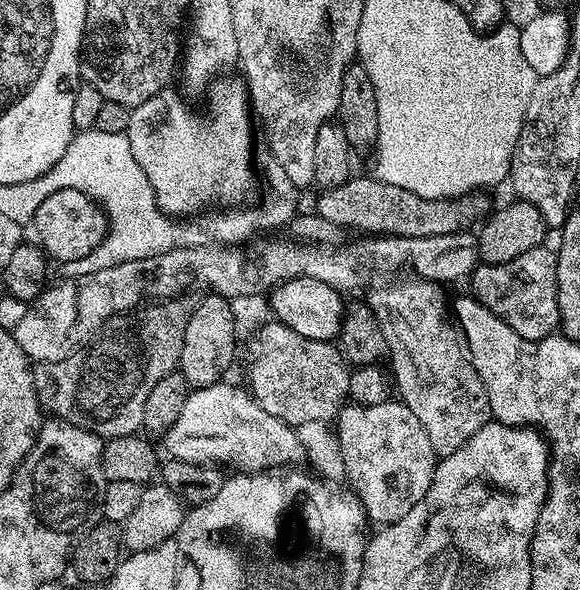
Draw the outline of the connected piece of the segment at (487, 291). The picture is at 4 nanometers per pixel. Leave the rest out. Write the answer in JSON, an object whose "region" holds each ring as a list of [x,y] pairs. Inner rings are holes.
{"region":[[[546,246],[528,250],[528,254],[520,254],[520,258],[512,258],[512,262],[499,264],[479,263],[468,277],[469,291],[496,314],[520,338],[543,340],[546,336],[555,335],[558,322],[558,283],[556,282],[556,266],[558,257]]]}

